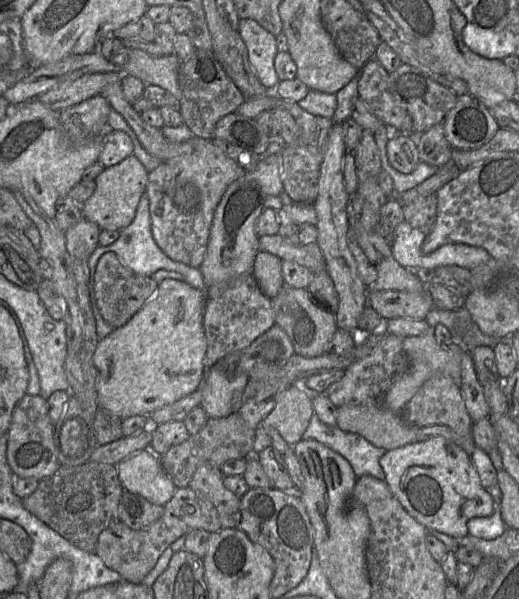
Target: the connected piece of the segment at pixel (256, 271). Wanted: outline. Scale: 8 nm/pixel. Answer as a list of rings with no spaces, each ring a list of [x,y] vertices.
[[[268,252],[257,253],[252,273],[263,293],[270,299],[278,294],[284,284],[282,261]]]

